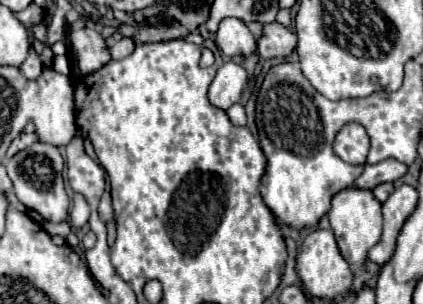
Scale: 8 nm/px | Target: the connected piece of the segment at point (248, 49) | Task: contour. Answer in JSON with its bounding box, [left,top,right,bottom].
[216,18,256,58]

